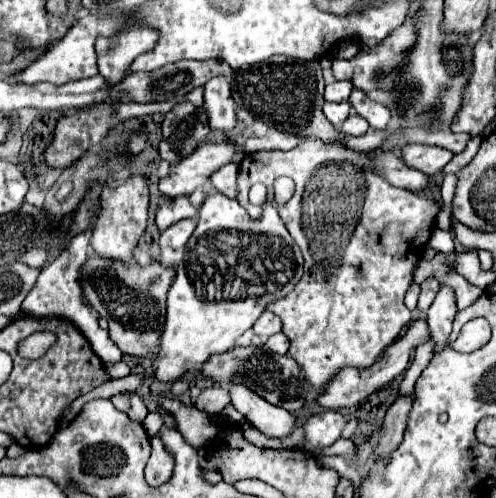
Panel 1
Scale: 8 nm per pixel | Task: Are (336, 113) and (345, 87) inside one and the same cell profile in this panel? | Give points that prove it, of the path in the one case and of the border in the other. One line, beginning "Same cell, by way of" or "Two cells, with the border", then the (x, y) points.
Two cells, with the border (324, 101), (332, 103), (341, 103), (348, 101)

